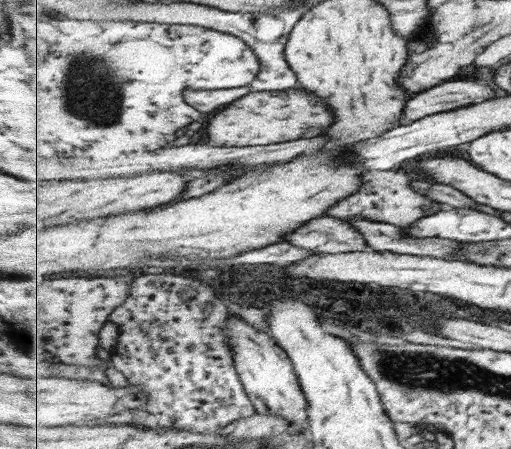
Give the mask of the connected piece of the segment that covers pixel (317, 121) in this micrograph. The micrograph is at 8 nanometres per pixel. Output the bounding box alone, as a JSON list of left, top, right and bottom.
[206,89,332,147]

